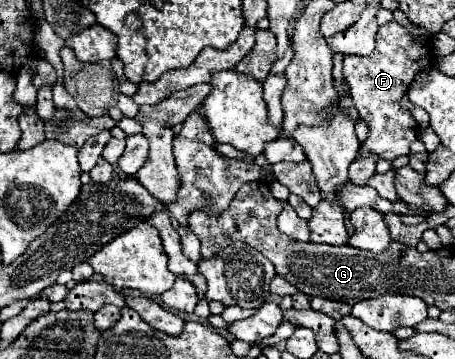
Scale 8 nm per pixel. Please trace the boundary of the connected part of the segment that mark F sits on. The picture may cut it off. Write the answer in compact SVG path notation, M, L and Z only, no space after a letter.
M393 20L379 28L377 46L369 56L345 56L343 76L349 84L351 98L361 114L361 120L369 124L369 136L361 144L359 154L373 152L379 158L393 160L409 152L411 142L417 136L417 122L409 110L403 110L401 100L419 70L433 66L433 58L437 58L431 42L427 44L417 42L409 28Z

